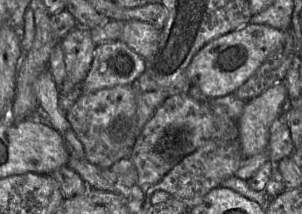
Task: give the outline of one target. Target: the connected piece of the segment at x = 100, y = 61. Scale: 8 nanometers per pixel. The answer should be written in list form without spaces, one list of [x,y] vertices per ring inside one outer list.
[[[120,40],[98,44],[91,67],[80,85],[82,94],[131,85],[146,70],[146,60]]]

